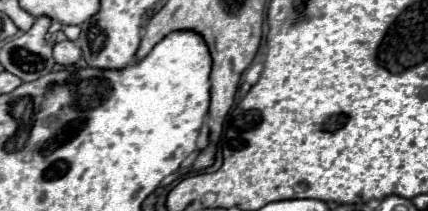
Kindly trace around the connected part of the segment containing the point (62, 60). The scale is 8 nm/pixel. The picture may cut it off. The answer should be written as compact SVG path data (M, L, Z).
M66 39L66 41L54 45L54 61L56 61L58 65L70 67L70 65L74 65L78 59L80 59L80 47L78 47L74 41L68 41L68 39Z

